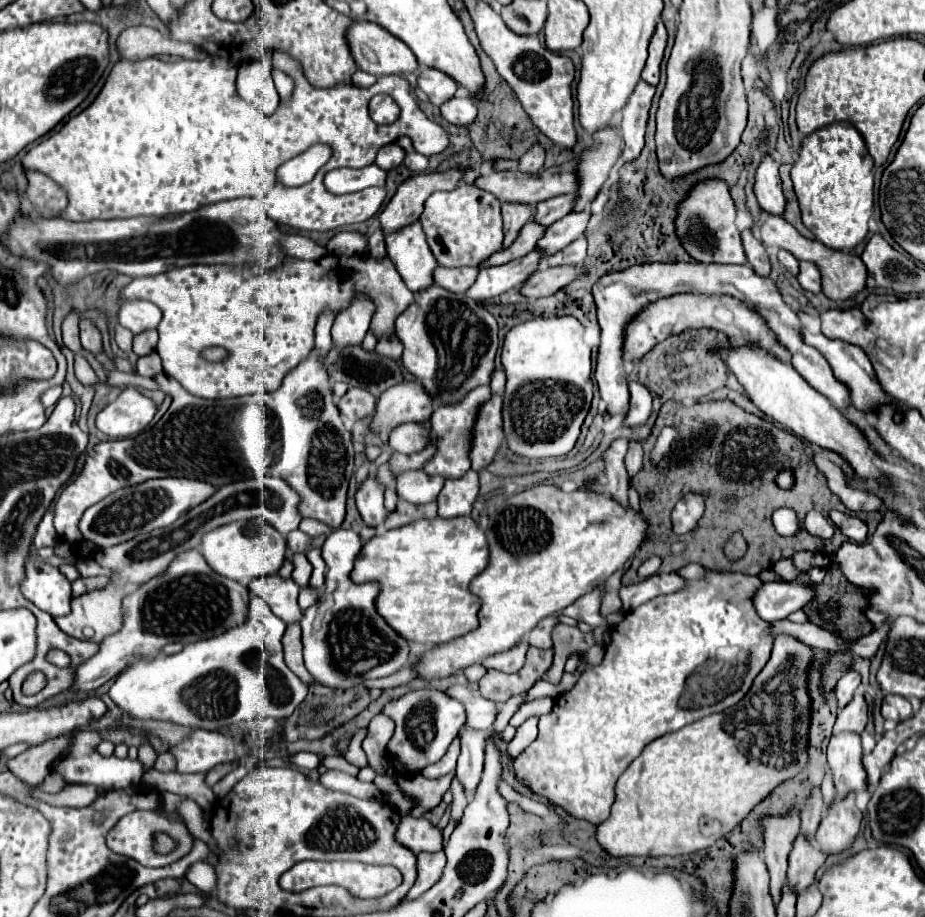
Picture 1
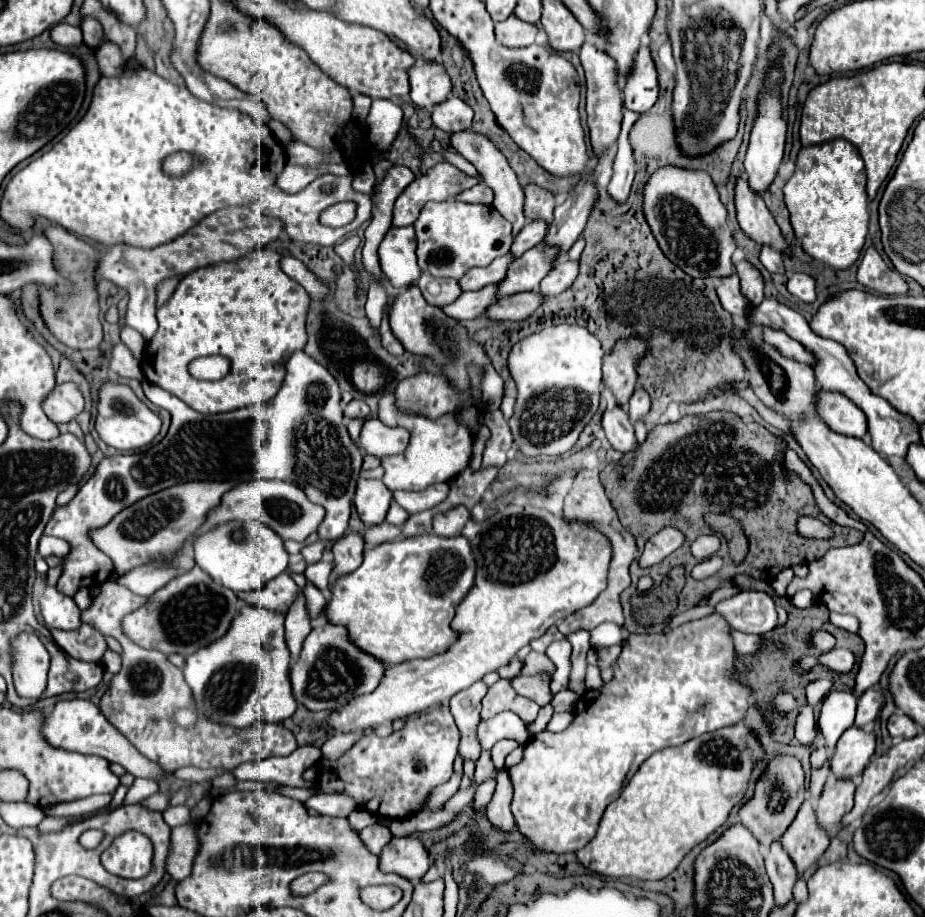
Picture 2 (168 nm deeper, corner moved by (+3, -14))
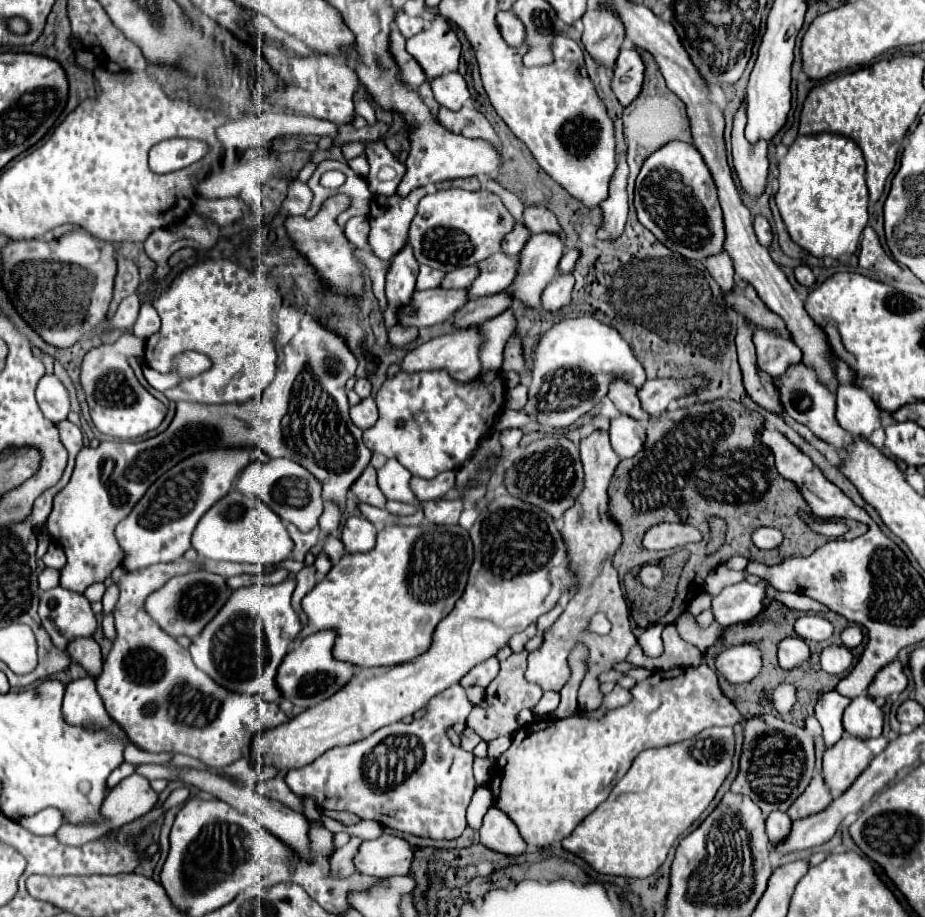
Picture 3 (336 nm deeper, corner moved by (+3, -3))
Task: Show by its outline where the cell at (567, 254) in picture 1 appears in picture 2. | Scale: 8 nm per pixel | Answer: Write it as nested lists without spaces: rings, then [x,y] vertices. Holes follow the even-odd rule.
[[[560,260],[540,282],[542,296],[556,296],[572,286],[578,276],[578,260]]]

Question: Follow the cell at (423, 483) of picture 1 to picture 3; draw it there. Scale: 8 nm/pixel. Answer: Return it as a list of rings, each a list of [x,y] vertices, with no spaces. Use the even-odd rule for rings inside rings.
[[[444,471],[434,479],[422,479],[422,477],[412,477],[410,487],[416,495],[418,501],[428,501],[428,499],[440,499],[444,497],[456,483],[454,471]]]

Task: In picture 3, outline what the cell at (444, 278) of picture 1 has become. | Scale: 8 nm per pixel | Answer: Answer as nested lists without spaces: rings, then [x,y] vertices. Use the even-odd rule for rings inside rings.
[[[420,265],[420,273],[418,273],[418,279],[416,279],[416,289],[422,291],[422,289],[434,289],[440,285],[444,273],[442,271],[436,271],[436,269],[428,269],[426,265]]]

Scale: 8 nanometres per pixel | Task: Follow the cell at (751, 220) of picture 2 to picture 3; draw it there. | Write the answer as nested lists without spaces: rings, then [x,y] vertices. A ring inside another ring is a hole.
[[[742,103],[734,113],[732,157],[742,189],[750,195],[760,195],[764,193],[768,177],[768,157],[766,157],[768,145],[766,141],[750,143],[744,137],[744,127],[746,127],[746,103]]]

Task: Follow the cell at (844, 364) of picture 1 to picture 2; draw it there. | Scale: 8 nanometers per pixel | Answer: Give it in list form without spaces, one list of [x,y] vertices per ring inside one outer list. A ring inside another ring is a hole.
[[[764,328],[762,332],[764,332],[764,340],[766,340],[768,344],[772,344],[774,348],[778,348],[780,354],[784,354],[784,356],[796,360],[796,362],[808,364],[808,366],[812,366],[812,368],[816,366],[816,360],[812,362],[812,352],[806,352],[806,348],[804,348],[800,342],[792,340],[788,334],[776,332],[776,330],[770,330],[770,328]]]

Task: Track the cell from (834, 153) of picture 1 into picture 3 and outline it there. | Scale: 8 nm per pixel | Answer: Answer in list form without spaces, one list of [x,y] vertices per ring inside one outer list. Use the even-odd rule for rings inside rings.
[[[834,133],[820,135],[800,135],[788,149],[788,153],[778,161],[778,191],[776,207],[782,215],[790,239],[802,249],[810,251],[814,257],[840,257],[852,255],[858,247],[862,229],[868,223],[868,187],[866,187],[866,163],[860,147],[844,137]]]

